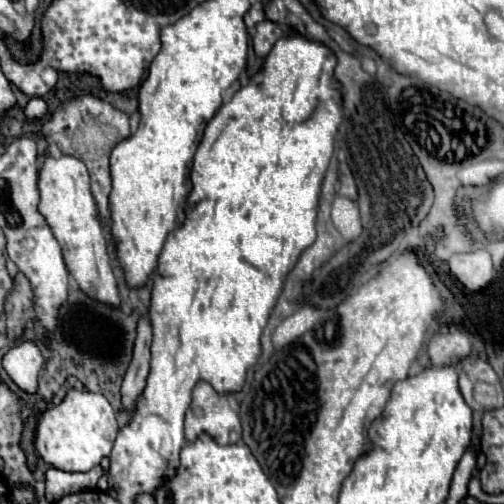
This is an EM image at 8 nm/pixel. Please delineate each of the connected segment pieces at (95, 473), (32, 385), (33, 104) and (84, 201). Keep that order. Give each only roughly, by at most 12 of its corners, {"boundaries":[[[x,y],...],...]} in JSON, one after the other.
{"boundaries":[[[102,466],[88,474],[52,468],[46,472],[46,500],[58,502],[78,490],[94,490]],[[34,342],[8,350],[4,368],[26,392],[36,392],[42,352]],[[32,98],[24,110],[26,118],[44,118],[48,108],[42,98]],[[46,156],[38,212],[66,268],[116,306],[106,236],[86,166]]]}

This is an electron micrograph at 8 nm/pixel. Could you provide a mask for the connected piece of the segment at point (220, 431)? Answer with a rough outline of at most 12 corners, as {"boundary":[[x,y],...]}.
{"boundary":[[200,380],[184,420],[192,442],[210,434],[218,444],[242,436],[240,418]]}

